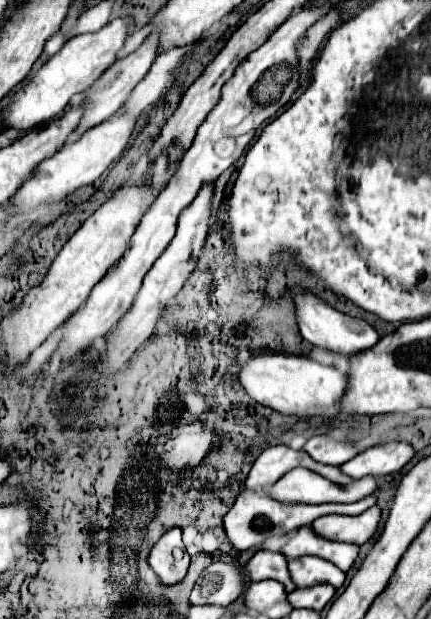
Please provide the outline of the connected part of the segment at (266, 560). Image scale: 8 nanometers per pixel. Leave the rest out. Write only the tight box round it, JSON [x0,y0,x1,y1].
[246,551,294,593]

